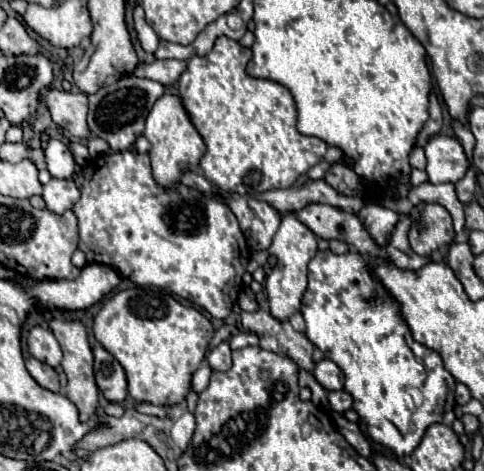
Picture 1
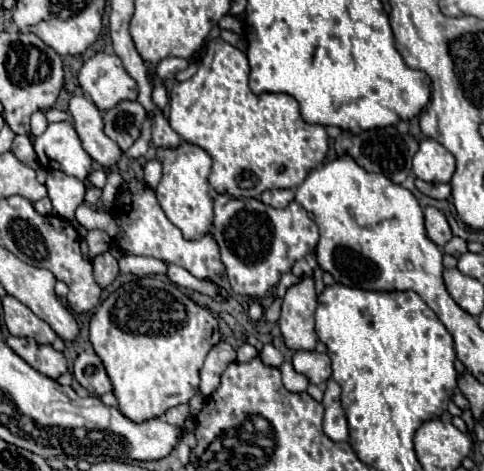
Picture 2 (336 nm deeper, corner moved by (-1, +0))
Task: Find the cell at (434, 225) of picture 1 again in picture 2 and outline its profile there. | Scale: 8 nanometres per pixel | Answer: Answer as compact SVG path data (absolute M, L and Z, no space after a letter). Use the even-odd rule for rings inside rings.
M432 206L426 208L424 212L426 216L426 232L428 232L428 238L438 246L442 248L450 238L452 238L452 232L450 232L450 226L448 226L448 220L444 218L444 214Z

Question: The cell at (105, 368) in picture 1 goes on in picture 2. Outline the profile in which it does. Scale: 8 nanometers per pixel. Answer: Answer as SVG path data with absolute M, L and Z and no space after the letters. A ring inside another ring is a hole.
M80 352L74 360L74 378L94 396L102 396L112 390L112 382L96 354Z

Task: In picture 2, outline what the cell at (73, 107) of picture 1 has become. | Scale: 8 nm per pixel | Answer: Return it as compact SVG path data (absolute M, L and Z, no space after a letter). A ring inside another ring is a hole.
M74 96L70 100L70 114L74 118L74 126L84 144L84 150L100 166L114 168L122 158L122 150L104 134L104 122L96 104L86 96Z

